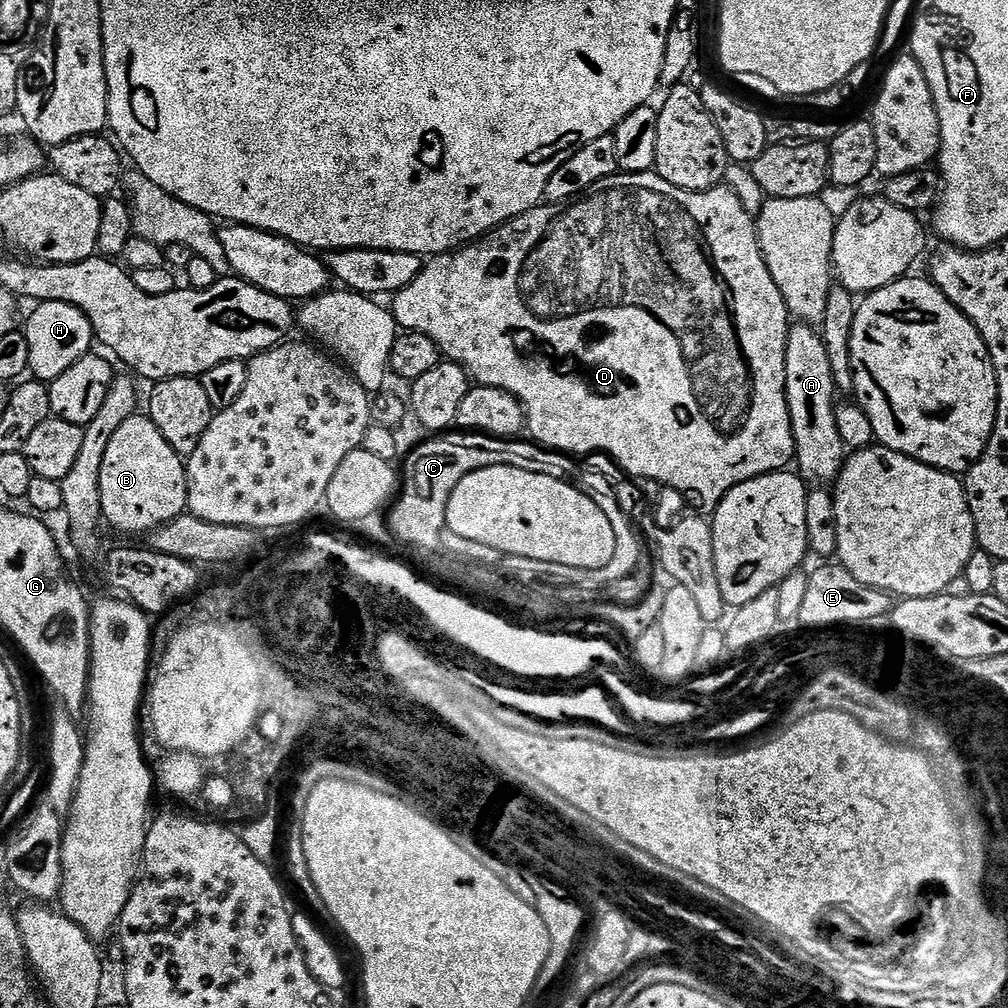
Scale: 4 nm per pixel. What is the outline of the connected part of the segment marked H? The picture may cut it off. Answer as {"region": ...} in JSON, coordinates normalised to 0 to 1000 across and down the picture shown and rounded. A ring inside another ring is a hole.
{"region":[[[46,300],[37,301],[36,306],[28,313],[28,318],[23,318],[22,328],[30,343],[30,359],[28,360],[31,372],[41,379],[51,379],[56,377],[73,359],[77,359],[82,353],[88,352],[92,348],[93,334],[91,331],[91,321],[73,304],[65,300]]]}

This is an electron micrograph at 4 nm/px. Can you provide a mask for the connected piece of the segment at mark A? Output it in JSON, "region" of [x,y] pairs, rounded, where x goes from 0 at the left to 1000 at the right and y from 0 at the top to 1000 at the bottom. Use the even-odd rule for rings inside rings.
{"region":[[[787,320],[780,335],[780,395],[790,439],[788,460],[799,477],[813,482],[821,482],[828,477],[839,455],[835,431],[831,431],[829,393],[831,386],[827,367],[823,367],[823,354],[819,352],[816,333],[807,322]]]}

